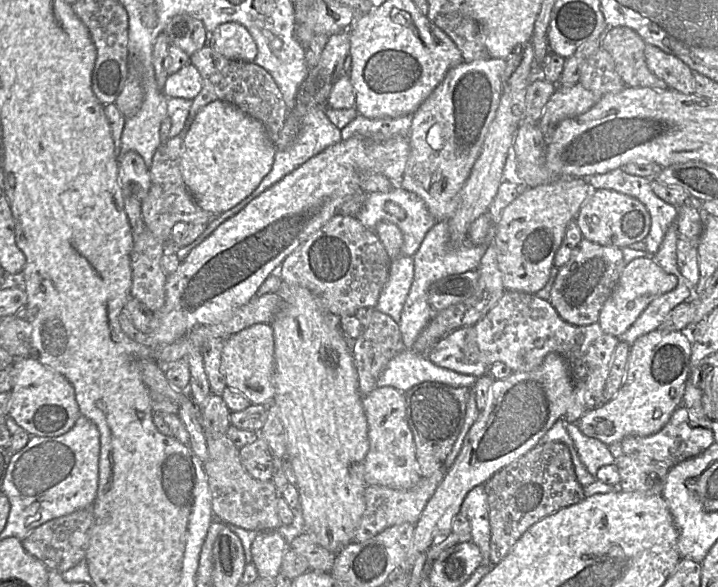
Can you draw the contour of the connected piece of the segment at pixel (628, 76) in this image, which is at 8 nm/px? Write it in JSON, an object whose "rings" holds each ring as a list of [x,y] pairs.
{"rings":[[[627,27],[608,28],[602,36],[601,48],[611,55],[625,86],[668,89],[666,83],[647,67],[645,47],[643,39]]]}

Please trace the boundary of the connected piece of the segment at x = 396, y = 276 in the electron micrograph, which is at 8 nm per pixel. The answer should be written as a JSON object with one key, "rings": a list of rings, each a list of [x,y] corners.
{"rings":[[[401,255],[391,261],[388,279],[380,292],[375,308],[399,323],[413,277],[412,256]]]}

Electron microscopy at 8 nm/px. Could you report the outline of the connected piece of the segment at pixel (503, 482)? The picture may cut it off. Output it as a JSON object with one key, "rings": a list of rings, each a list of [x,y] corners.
{"rings":[[[561,442],[538,444],[496,472],[483,485],[488,497],[491,528],[490,562],[493,566],[507,556],[519,538],[532,525],[585,498],[584,488],[575,475],[569,449]]]}

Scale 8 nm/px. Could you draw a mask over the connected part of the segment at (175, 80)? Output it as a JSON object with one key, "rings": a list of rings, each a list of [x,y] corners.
{"rings":[[[188,63],[174,74],[168,75],[163,92],[168,98],[193,100],[202,89],[202,79],[196,67]]]}

